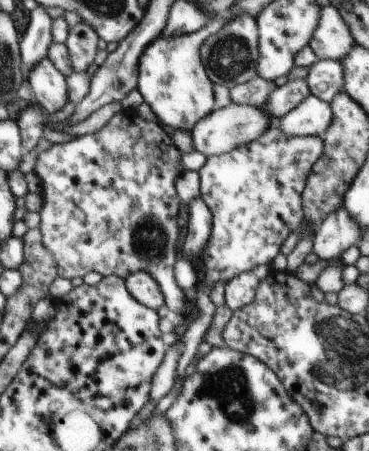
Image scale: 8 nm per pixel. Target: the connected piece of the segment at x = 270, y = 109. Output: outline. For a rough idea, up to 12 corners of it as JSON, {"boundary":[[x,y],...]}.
{"boundary":[[306,78],[286,81],[262,109],[278,122],[310,95]]}

